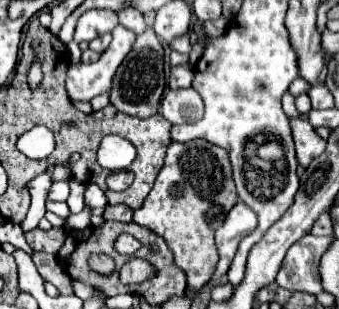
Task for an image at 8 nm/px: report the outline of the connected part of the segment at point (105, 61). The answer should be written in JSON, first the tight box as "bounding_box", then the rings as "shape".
{"bounding_box":[66,27,135,101],"shape":[[[125,27],[113,29],[113,41],[99,60],[90,64],[71,63],[66,77],[66,89],[73,101],[91,101],[101,93],[111,91],[113,75],[135,43],[135,33]]]}

